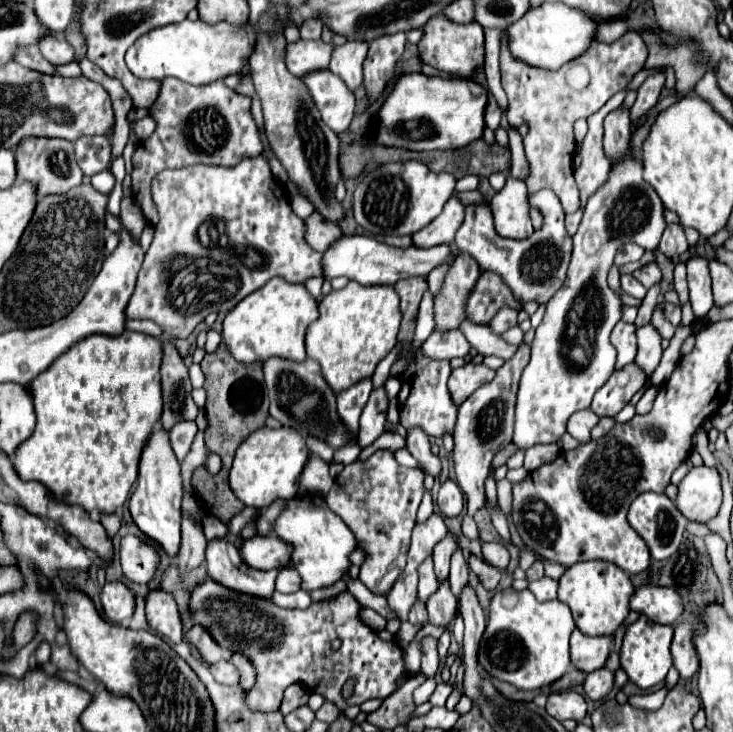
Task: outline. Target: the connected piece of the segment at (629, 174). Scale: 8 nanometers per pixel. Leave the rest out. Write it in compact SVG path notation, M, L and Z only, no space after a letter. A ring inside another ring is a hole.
M631 148L627 154L617 160L609 172L609 180L589 198L583 220L579 224L577 234L573 236L573 258L567 270L565 284L547 302L543 322L537 328L535 340L531 344L531 362L523 370L519 394L517 394L517 420L515 420L515 436L513 444L527 450L535 444L551 444L557 442L567 432L567 420L573 412L585 410L591 406L595 392L609 380L615 370L615 356L617 350L609 342L609 334L615 324L621 320L623 302L621 298L607 286L607 274L613 266L613 258L621 246L627 242L635 242L645 250L655 250L659 246L661 234L665 230L665 206L661 198L651 188L649 182L643 178L643 160L631 156ZM577 360L583 360L583 366L577 366Z

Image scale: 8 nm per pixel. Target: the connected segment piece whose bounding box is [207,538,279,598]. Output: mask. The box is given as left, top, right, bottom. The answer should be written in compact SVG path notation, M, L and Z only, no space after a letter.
M225 540L207 542L207 572L219 584L225 584L237 592L251 592L253 596L271 598L275 590L275 578L279 570L255 570L245 566L237 546Z

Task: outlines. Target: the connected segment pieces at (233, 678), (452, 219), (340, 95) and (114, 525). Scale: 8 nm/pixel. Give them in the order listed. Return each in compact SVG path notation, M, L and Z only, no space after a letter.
M219 660L215 664L209 664L209 672L219 684L233 684L239 686L239 672L229 660Z
M451 196L441 216L437 216L433 222L421 228L417 236L413 236L415 246L431 248L431 246L453 242L457 228L463 224L463 216L465 216L465 204L457 196Z
M329 68L307 72L301 80L319 108L323 122L337 134L347 130L355 112L355 94L347 88L347 84Z
M101 512L99 520L101 520L101 524L105 526L105 530L109 532L109 536L113 538L113 536L117 534L119 526L121 526L121 518L119 518L117 514L107 514L107 512Z

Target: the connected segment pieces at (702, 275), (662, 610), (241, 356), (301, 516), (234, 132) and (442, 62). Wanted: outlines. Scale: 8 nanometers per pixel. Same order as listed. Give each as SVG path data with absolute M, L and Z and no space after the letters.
M693 256L687 260L687 282L689 282L689 298L693 304L693 312L697 318L705 318L713 306L711 274L707 258Z
M641 586L635 590L631 600L631 610L645 614L657 624L673 626L683 612L683 602L671 588Z
M273 278L245 300L241 300L223 320L223 340L235 360L251 364L265 362L273 356L303 362L305 330L317 318L317 300L305 290L303 284L289 284L287 280Z
M301 494L289 500L279 514L279 518L273 522L273 532L287 544L293 546L293 562L295 570L299 570L303 584L301 588L305 592L311 592L315 588L325 588L337 580L343 578L349 564L349 554L355 550L355 538L349 532L347 524L335 516L327 502L317 494Z
M173 78L163 80L159 98L151 106L149 116L157 122L157 128L133 154L133 196L151 226L157 224L157 210L149 196L149 184L157 172L193 164L231 168L241 160L257 158L263 152L251 116L251 98L233 92L221 80L205 86L191 86Z
M437 14L433 16L433 20L429 20L429 24L425 24L423 28L423 36L417 44L419 48L419 58L441 70L441 72L451 72L451 74L459 74L465 78L471 78L471 72L477 70L479 66L483 66L483 28L473 22L473 24L455 24L451 22L447 16Z

